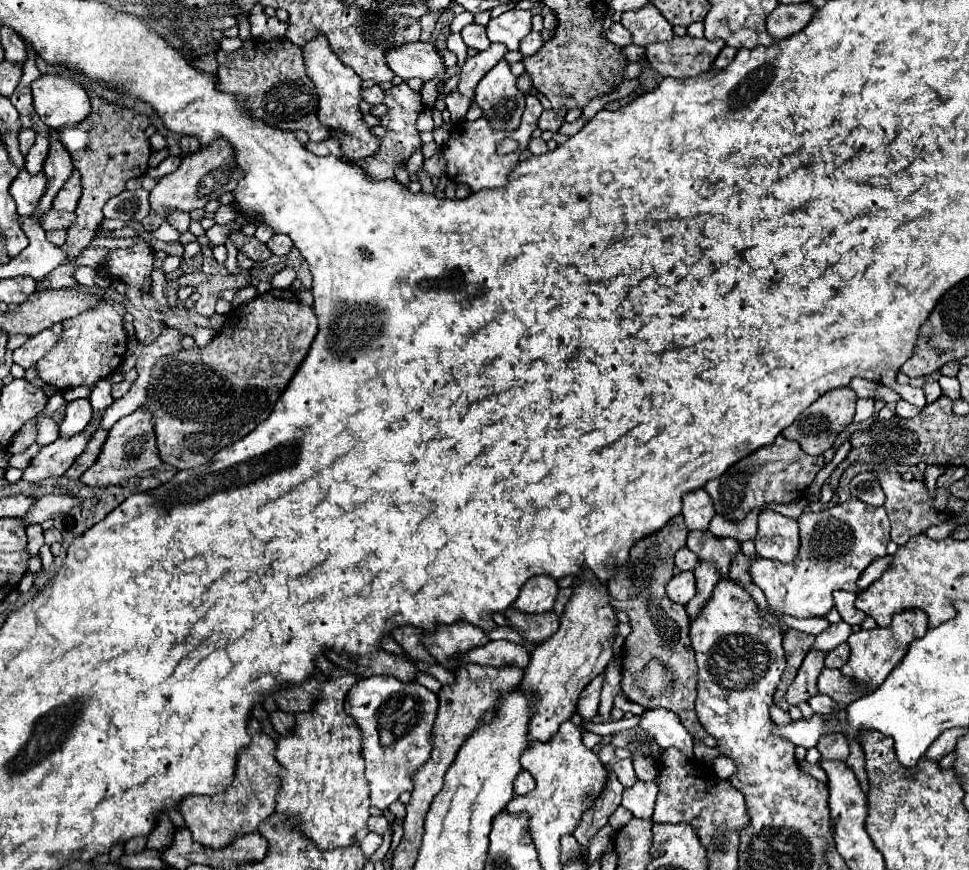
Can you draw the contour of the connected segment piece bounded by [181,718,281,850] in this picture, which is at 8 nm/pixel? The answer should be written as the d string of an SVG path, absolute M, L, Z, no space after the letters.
M255 718L249 720L247 732L251 734L251 744L243 752L239 752L237 774L235 774L235 780L233 780L231 788L225 794L219 794L219 796L187 796L183 800L183 804L181 804L181 814L185 818L187 828L191 830L193 838L199 844L207 846L207 848L219 850L219 848L229 846L233 842L233 838L237 838L237 836L259 832L259 824L265 822L273 814L273 810L275 810L275 796L281 790L281 766L279 766L279 762L273 756L275 742L261 730L261 724Z

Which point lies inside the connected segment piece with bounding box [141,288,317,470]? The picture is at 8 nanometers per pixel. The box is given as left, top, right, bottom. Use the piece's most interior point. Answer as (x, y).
(202, 399)

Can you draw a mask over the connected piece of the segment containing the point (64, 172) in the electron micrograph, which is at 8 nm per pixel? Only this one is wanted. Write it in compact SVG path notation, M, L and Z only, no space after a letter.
M49 130L49 140L51 140L51 148L49 148L47 162L43 166L43 172L47 176L47 190L45 190L43 198L39 200L39 204L37 204L37 208L35 208L33 216L31 216L37 224L39 224L41 216L45 212L49 212L49 208L53 206L55 194L63 188L63 184L67 182L67 176L71 176L71 170L73 170L71 154L67 152L63 142L59 140L57 130Z

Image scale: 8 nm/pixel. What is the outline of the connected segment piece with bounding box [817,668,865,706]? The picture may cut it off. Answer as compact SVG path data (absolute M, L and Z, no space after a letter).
M823 668L823 672L819 674L817 688L821 694L831 696L841 706L849 706L855 698L865 694L865 692L855 694L855 684L851 684L851 680L847 680L839 670L829 670L829 668Z

